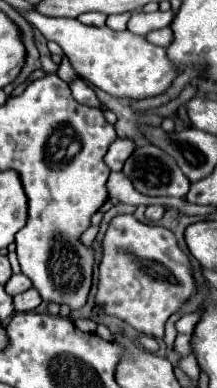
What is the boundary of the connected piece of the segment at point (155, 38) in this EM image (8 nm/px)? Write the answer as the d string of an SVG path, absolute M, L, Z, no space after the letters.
M169 27L157 29L157 31L151 31L147 35L147 41L151 41L153 45L159 45L159 47L169 47L169 43L173 41L173 33L171 33Z

